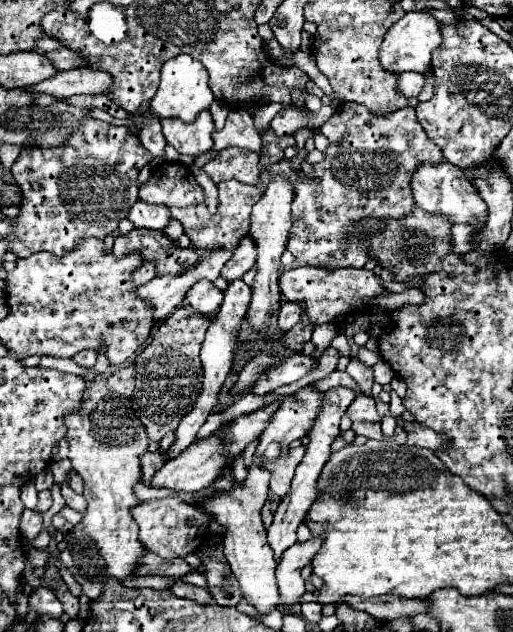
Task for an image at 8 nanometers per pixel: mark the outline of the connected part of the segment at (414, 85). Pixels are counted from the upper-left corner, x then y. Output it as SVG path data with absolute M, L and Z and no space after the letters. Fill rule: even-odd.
M407 71L407 73L399 75L399 91L403 91L403 95L417 97L423 91L423 85L425 85L425 75L423 73Z

